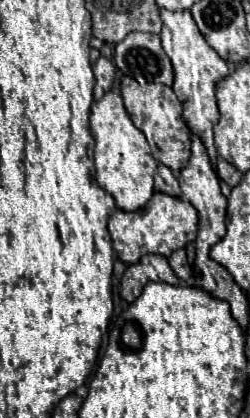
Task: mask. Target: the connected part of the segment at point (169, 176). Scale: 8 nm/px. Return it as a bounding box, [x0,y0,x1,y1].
[155,165,181,197]

